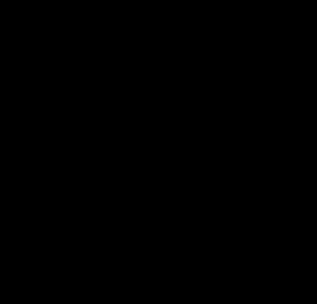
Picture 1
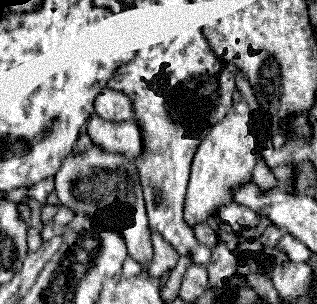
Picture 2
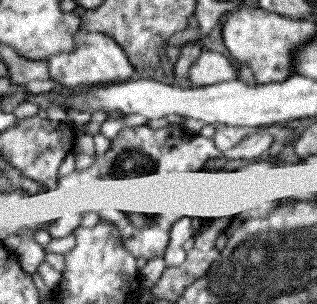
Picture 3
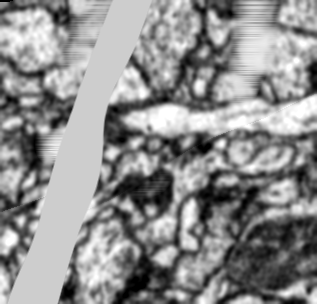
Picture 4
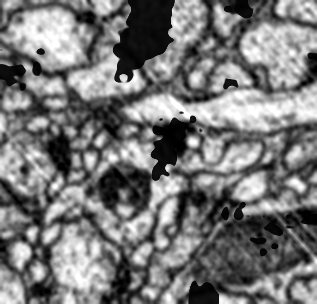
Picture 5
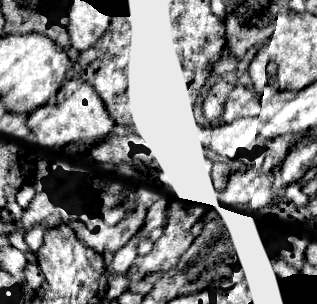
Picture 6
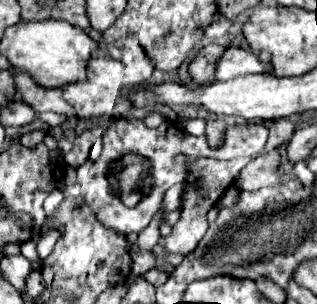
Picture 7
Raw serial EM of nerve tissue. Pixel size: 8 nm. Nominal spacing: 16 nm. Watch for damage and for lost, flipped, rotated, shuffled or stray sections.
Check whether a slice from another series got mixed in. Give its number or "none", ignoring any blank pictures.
2

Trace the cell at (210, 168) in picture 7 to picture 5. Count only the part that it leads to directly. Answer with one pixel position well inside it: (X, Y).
(206, 190)

